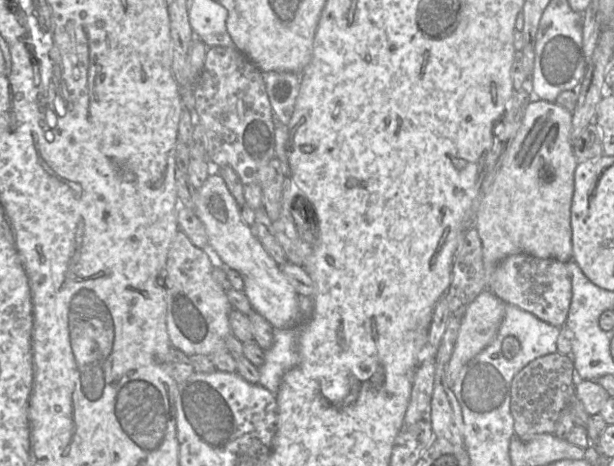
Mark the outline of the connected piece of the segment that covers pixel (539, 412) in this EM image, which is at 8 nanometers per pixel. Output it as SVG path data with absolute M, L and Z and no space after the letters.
M559 352L539 357L525 366L512 380L510 410L514 420L515 435L522 441L529 441L541 434L554 434L557 429L557 421L564 408L570 408L571 417L576 426L583 427L588 434L590 415L576 394L578 378L571 356Z

